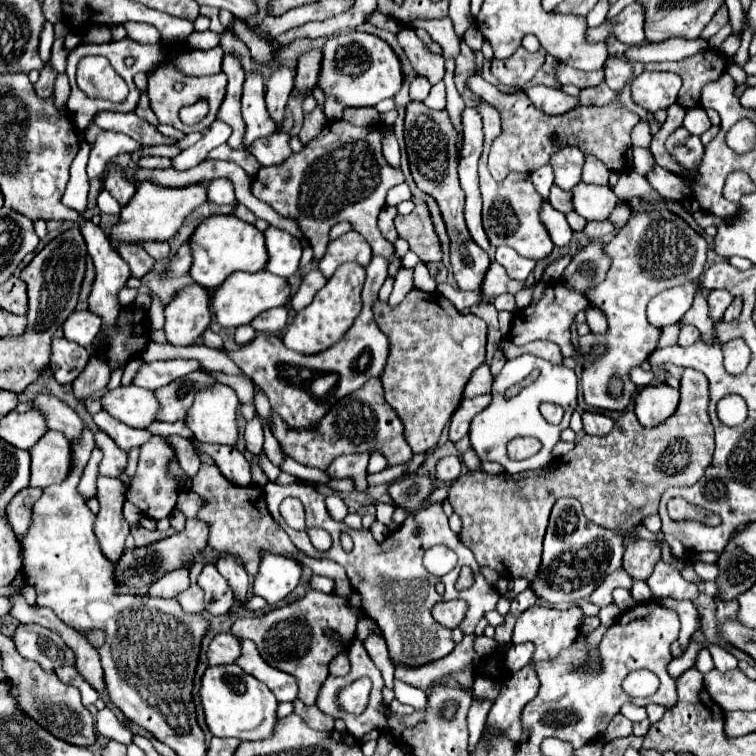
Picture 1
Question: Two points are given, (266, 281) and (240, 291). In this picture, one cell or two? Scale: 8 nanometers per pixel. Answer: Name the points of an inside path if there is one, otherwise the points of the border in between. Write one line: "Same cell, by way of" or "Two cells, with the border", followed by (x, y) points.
Same cell, by way of (252, 287)

